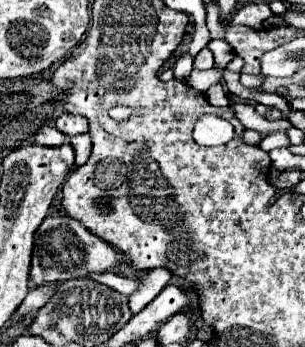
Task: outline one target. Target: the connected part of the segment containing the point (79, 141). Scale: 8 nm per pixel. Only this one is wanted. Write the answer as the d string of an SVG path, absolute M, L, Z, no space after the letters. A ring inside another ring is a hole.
M90 134L74 136L74 138L70 138L70 144L74 146L74 152L76 152L76 166L82 166L82 164L86 164L86 160L90 158L90 150L92 150Z

